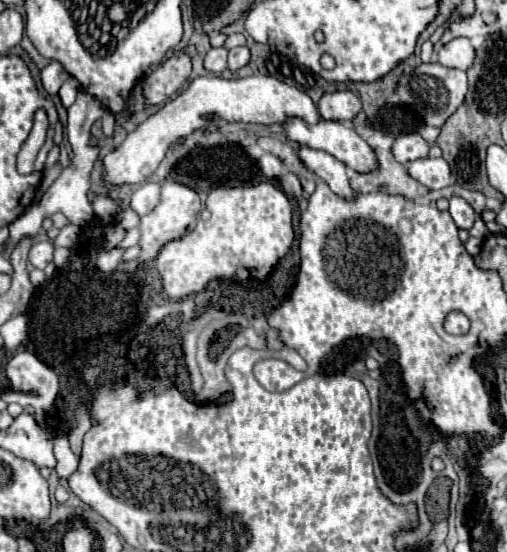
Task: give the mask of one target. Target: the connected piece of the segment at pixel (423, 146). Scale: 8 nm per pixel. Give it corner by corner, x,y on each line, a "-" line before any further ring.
418,133
400,135
394,141
394,157
400,163
408,163
408,161
414,161
414,159
428,157
428,149
430,149
430,143

